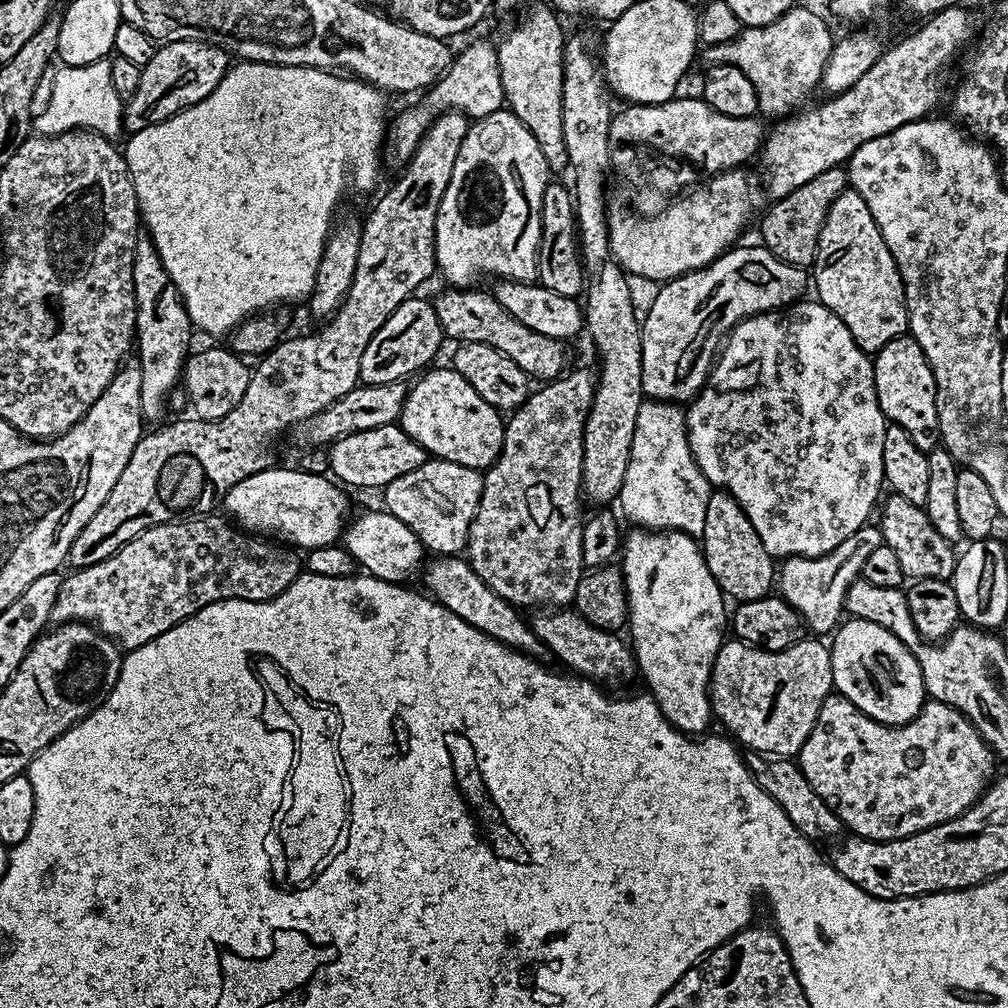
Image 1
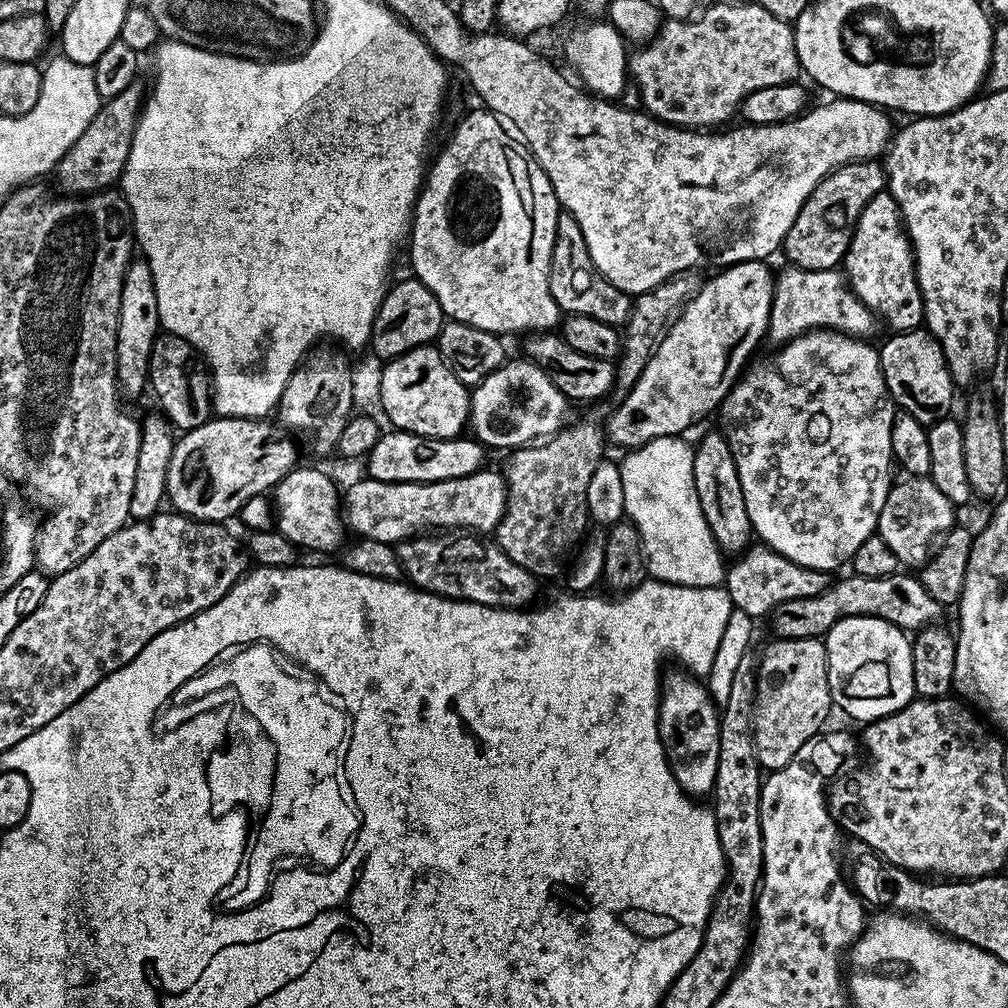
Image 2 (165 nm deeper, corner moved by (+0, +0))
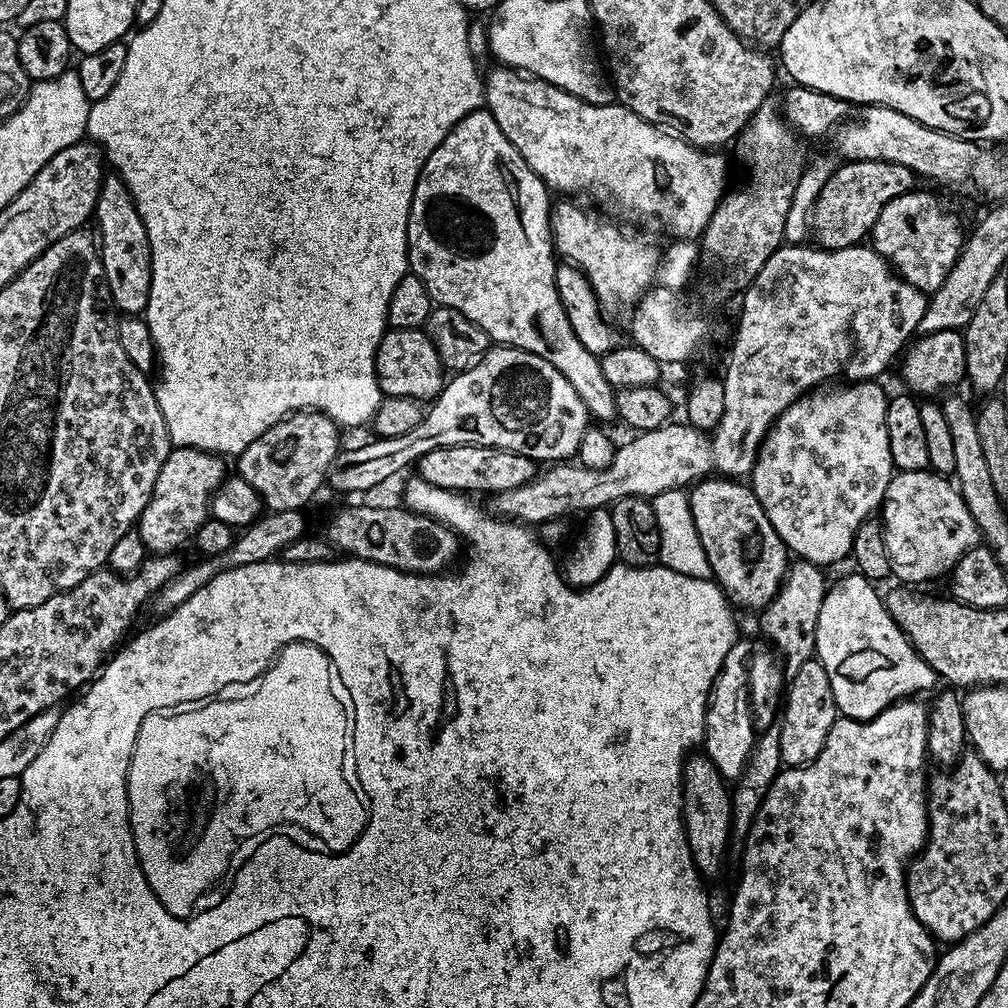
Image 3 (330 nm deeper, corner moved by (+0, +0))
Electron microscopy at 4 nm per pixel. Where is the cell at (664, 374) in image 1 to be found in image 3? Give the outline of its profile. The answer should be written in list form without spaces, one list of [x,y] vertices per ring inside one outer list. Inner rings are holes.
[[[496,344],[489,347],[487,354],[476,366],[455,373],[445,383],[440,395],[431,401],[422,422],[418,422],[410,434],[385,440],[372,438],[369,444],[360,444],[357,448],[345,447],[337,452],[334,462],[330,462],[326,484],[336,492],[368,492],[378,487],[383,480],[398,475],[403,468],[411,464],[413,467],[422,458],[422,454],[430,450],[467,444],[508,449],[540,464],[561,463],[573,459],[579,453],[582,434],[589,426],[588,408],[564,374],[559,374],[557,368],[544,358],[520,348]]]

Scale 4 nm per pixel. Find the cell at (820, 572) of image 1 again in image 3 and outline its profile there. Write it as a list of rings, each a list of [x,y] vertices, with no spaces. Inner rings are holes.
[[[929,469],[897,471],[893,475],[880,507],[880,521],[883,526],[887,554],[893,564],[893,577],[898,578],[899,583],[908,586],[920,586],[920,583],[936,577],[943,569],[945,571],[949,564],[959,560],[961,554],[979,547],[982,542],[977,523],[974,522],[959,489],[947,477]]]

